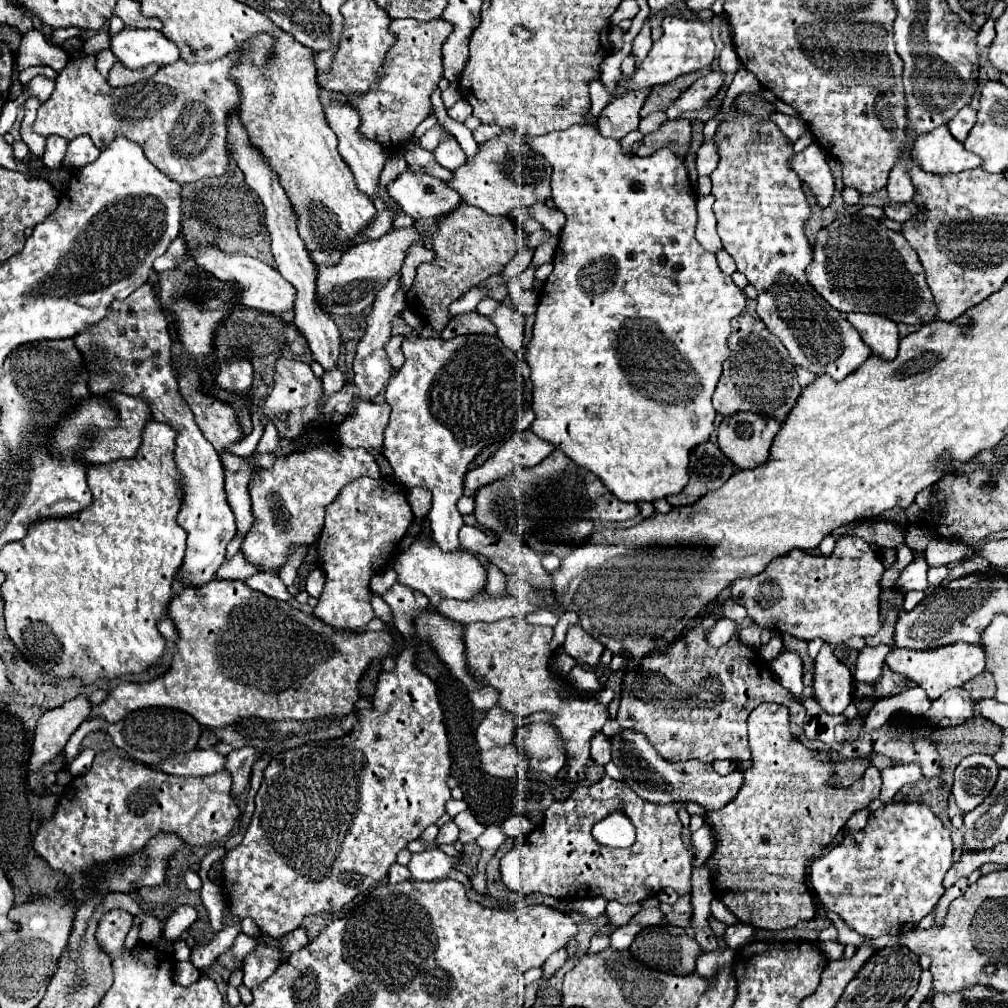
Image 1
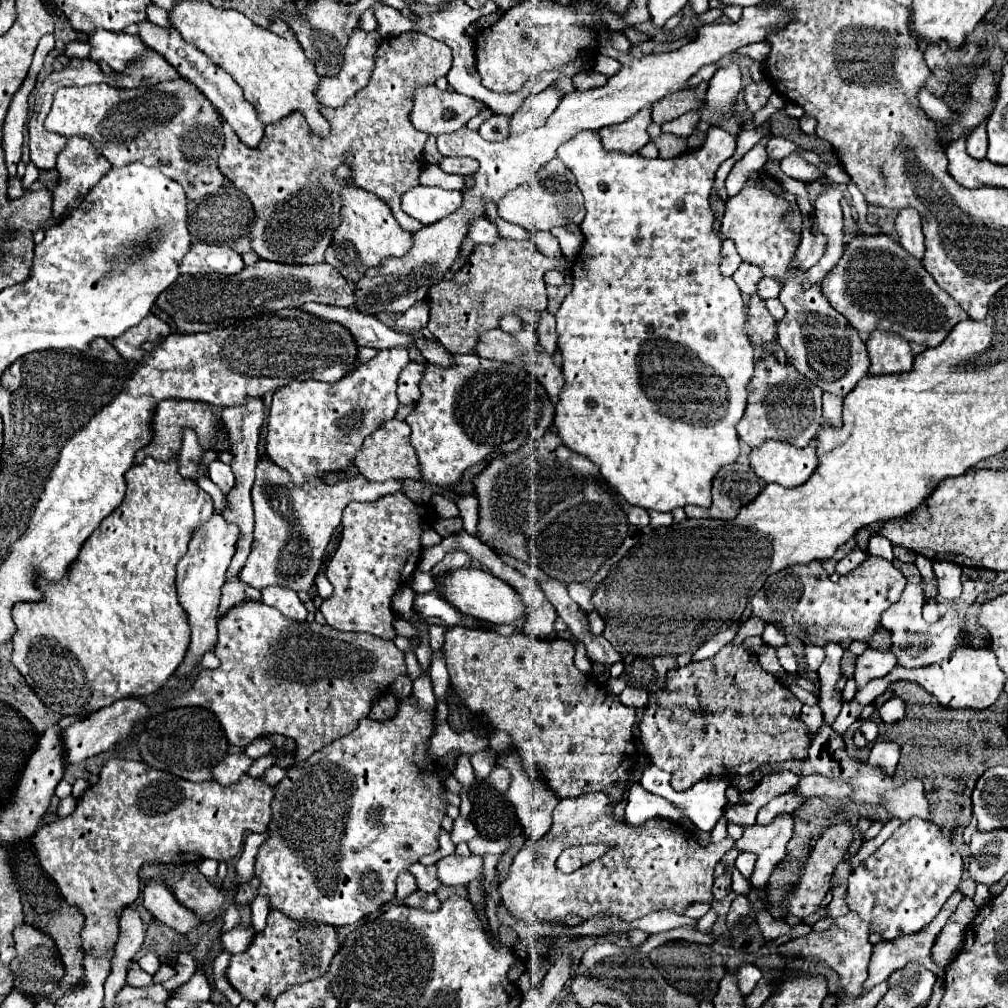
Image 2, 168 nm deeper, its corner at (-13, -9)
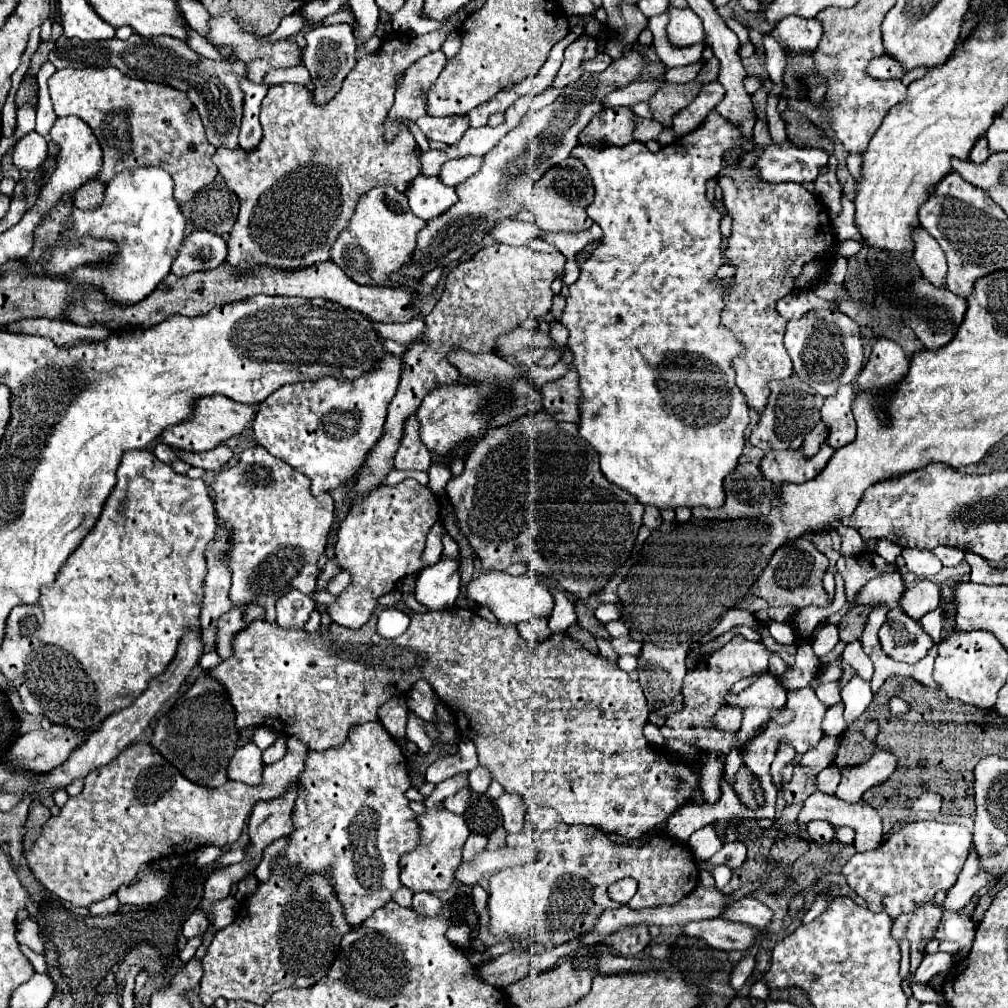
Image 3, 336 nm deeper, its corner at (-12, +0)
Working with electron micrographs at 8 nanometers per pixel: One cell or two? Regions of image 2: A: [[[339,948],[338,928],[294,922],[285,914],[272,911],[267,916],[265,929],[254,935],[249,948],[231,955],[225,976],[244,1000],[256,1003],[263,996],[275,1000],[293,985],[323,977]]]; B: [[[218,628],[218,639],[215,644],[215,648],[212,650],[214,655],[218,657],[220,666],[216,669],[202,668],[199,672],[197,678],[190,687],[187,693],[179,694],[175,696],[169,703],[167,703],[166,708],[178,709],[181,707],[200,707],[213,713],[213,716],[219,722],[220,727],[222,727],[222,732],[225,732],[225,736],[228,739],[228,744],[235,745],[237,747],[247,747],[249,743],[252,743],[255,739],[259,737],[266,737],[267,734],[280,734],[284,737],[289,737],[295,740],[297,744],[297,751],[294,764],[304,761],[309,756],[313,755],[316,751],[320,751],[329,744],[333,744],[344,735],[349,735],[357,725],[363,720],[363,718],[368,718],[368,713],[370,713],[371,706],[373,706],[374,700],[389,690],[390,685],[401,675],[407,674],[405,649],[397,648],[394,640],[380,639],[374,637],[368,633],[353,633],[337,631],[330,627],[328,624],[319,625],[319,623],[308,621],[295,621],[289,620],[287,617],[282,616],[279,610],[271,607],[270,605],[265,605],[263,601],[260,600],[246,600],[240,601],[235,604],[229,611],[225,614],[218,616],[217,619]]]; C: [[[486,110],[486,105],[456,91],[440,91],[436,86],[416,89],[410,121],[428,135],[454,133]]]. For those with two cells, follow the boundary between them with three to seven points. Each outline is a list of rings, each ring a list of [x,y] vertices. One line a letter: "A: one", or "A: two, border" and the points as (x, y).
A: one
B: one
C: one

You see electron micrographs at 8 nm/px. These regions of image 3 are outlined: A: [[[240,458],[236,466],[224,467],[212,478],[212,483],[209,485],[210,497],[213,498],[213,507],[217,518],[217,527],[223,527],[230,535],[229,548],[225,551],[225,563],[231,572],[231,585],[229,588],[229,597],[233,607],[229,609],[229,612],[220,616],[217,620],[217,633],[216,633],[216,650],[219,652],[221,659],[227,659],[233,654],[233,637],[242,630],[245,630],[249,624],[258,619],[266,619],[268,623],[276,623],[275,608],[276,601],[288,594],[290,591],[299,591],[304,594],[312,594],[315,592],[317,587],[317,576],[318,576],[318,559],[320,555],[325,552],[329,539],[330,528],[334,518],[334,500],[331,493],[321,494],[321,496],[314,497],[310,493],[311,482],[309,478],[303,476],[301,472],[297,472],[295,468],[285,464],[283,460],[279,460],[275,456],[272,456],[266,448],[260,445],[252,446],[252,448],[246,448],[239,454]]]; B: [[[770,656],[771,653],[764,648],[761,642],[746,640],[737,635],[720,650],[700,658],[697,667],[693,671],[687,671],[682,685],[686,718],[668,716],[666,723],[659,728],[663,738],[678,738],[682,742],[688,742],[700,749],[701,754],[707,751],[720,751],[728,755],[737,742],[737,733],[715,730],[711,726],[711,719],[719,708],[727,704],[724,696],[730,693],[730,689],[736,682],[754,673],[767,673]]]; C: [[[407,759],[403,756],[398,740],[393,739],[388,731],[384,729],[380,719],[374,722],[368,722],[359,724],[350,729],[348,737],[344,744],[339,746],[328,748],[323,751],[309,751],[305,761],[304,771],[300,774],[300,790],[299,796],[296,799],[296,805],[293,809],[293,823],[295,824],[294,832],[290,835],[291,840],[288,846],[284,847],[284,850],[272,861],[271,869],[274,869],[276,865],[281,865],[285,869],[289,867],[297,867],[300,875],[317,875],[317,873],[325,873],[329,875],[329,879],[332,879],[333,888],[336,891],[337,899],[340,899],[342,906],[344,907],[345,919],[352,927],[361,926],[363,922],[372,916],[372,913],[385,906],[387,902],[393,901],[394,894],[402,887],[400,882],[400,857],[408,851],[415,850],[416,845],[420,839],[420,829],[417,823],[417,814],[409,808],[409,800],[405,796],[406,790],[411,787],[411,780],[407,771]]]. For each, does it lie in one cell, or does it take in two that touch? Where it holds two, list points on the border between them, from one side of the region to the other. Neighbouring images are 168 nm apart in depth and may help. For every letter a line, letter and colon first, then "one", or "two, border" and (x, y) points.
A: two, border (233, 606), (237, 605), (243, 608), (247, 604), (258, 604), (264, 610), (265, 618)
B: one
C: one

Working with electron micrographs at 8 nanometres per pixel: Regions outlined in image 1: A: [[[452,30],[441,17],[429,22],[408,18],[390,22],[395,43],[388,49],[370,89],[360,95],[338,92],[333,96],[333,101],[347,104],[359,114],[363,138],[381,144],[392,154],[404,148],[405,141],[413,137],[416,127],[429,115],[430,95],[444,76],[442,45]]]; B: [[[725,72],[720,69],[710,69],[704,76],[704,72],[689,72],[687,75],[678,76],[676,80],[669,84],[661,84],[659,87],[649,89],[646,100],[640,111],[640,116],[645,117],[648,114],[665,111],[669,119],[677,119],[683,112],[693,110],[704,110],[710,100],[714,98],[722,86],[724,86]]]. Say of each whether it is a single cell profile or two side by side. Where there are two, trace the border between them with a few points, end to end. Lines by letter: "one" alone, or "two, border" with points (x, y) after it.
A: one
B: two, border (703, 76), (698, 77), (665, 111)

